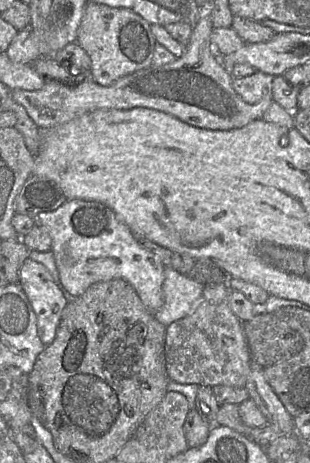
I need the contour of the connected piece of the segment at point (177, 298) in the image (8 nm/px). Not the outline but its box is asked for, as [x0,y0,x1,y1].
[155,267,205,327]

